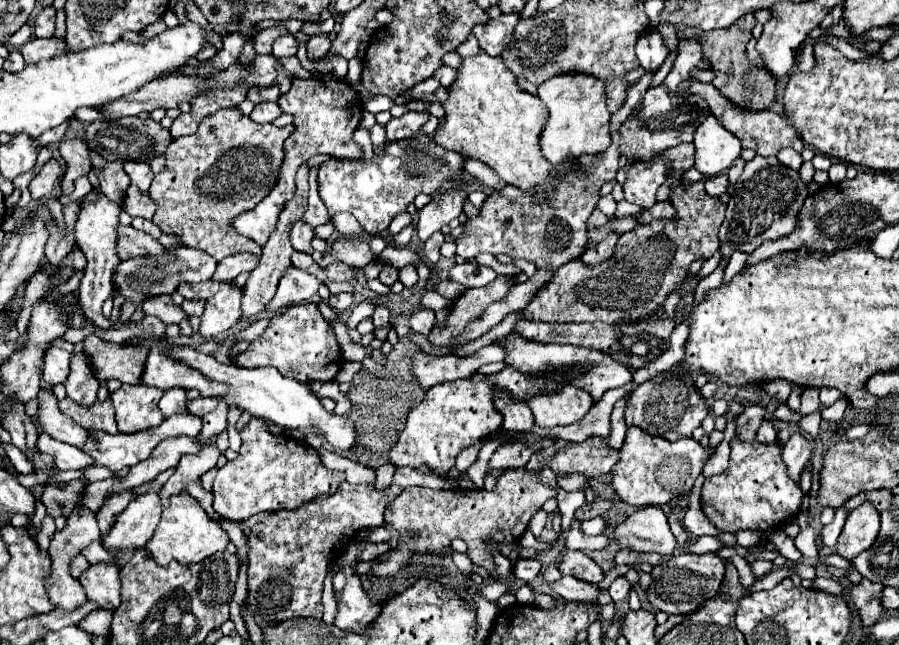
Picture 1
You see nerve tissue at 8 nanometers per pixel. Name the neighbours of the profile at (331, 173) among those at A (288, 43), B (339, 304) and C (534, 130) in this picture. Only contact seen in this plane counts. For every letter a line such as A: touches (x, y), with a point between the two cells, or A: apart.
A: apart
B: apart
C: touches (443, 147)

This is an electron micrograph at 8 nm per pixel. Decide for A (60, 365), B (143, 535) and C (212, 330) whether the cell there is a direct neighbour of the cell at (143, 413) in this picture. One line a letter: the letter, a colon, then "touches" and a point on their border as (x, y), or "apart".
A: apart
B: apart
C: apart

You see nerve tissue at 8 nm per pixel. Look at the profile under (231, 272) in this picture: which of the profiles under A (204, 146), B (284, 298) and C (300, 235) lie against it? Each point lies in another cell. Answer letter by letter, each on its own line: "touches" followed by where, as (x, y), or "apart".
A: touches (238, 253)
B: apart
C: apart

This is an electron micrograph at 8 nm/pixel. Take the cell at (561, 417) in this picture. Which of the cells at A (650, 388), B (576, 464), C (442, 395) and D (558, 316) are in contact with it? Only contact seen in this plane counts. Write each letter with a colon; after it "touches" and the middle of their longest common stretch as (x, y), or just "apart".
A: apart
B: apart
C: touches (546, 391)
D: apart

